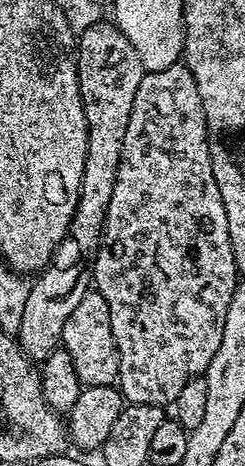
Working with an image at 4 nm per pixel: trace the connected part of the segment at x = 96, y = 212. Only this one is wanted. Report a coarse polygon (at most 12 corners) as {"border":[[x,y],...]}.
{"border":[[103,19],[77,37],[87,163],[69,227],[105,223],[145,68]]}

